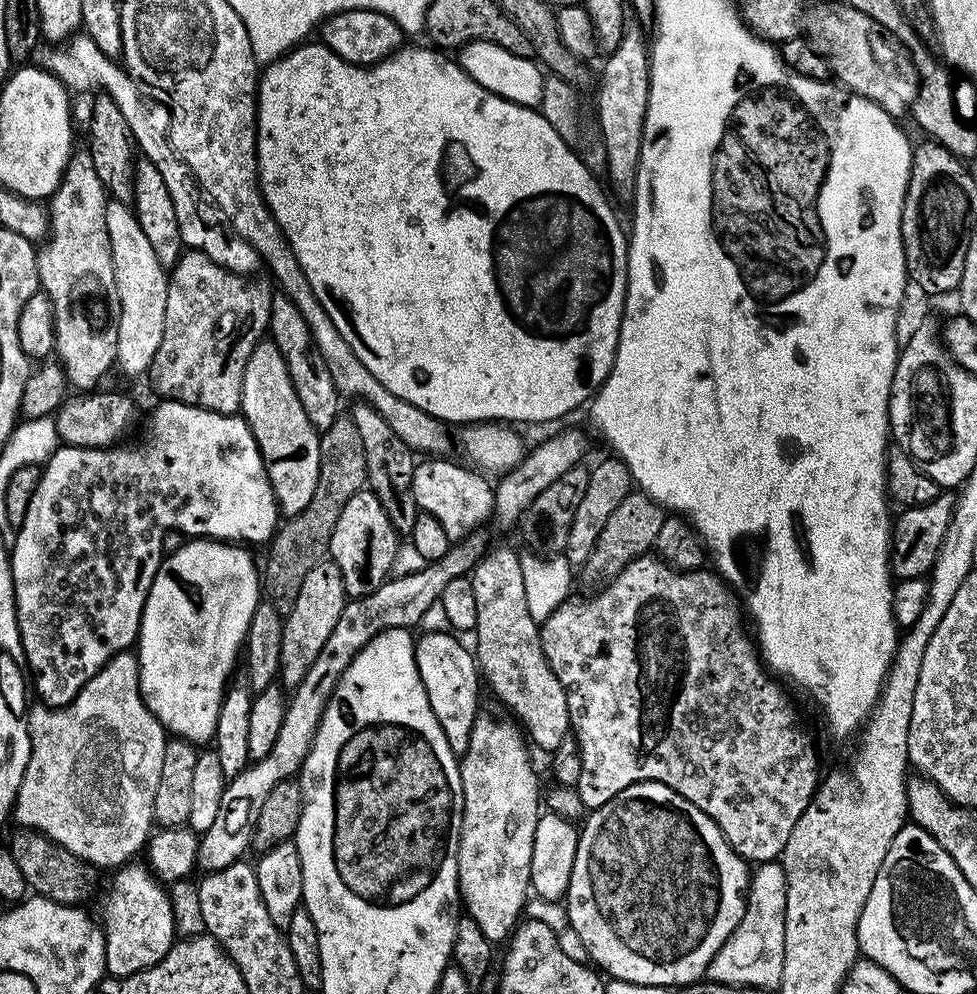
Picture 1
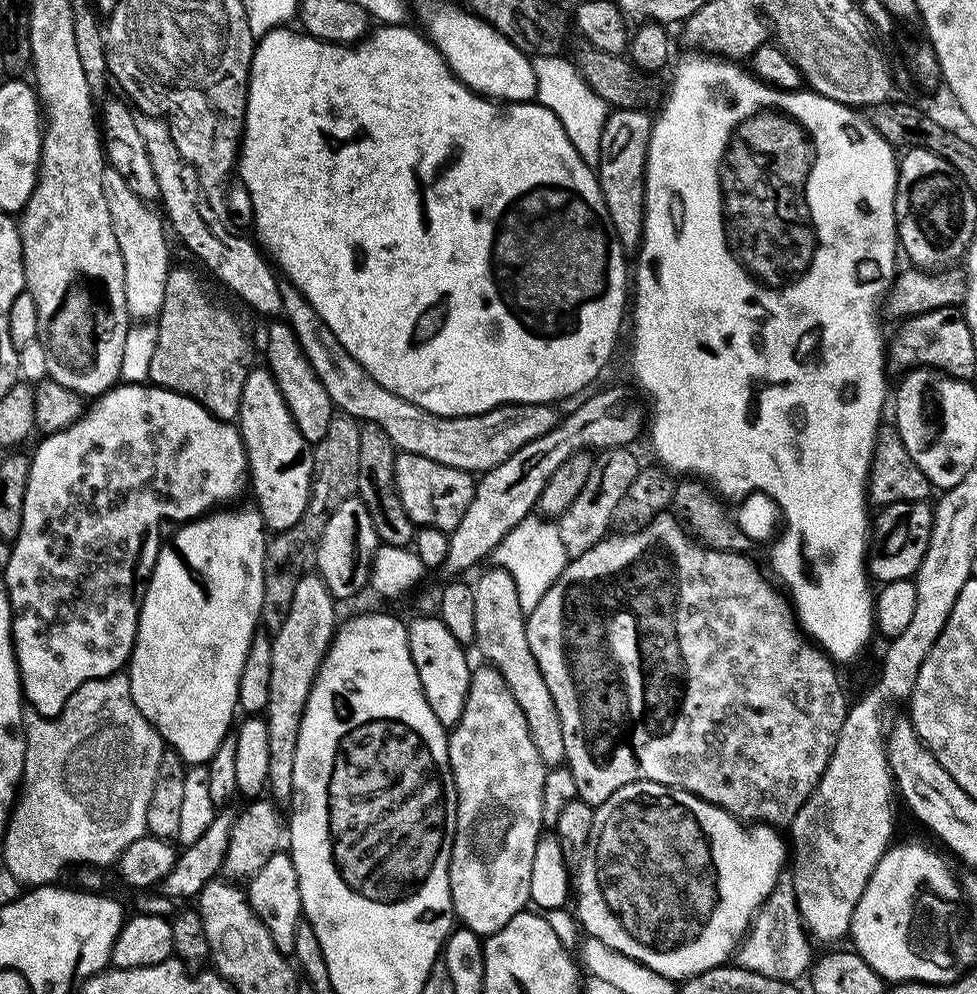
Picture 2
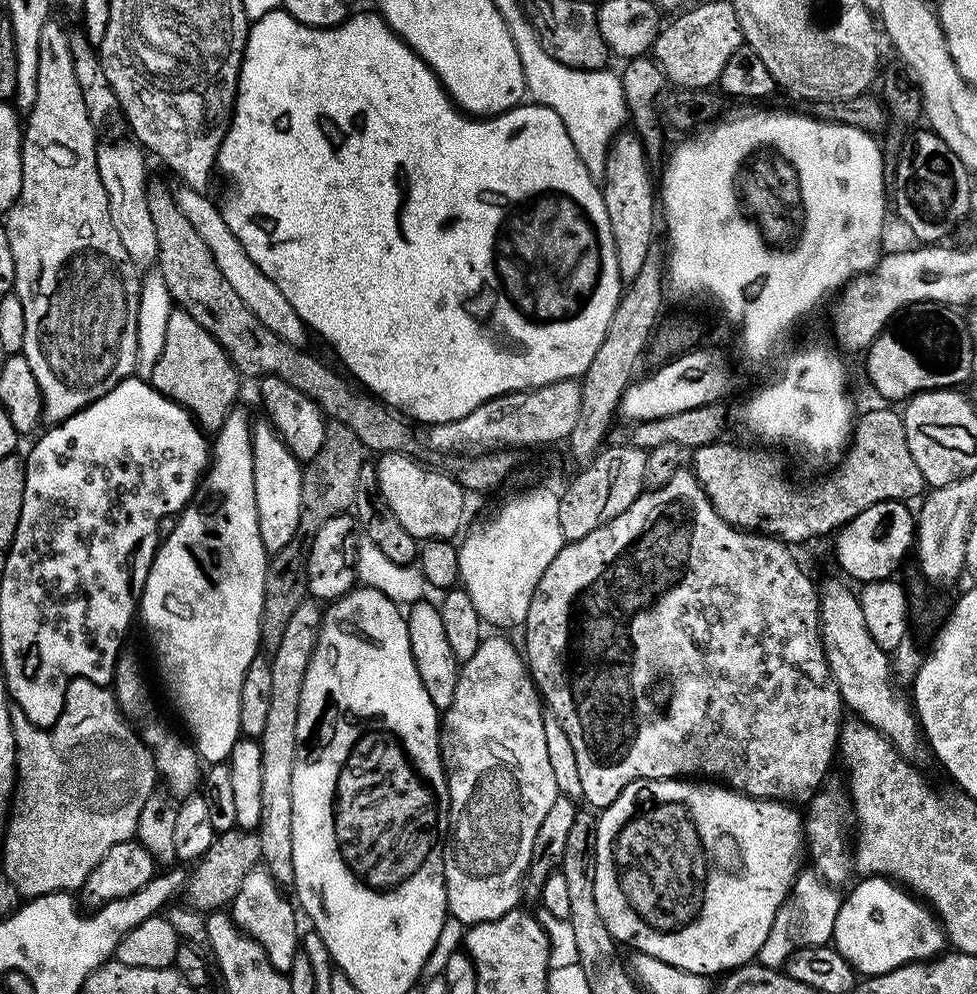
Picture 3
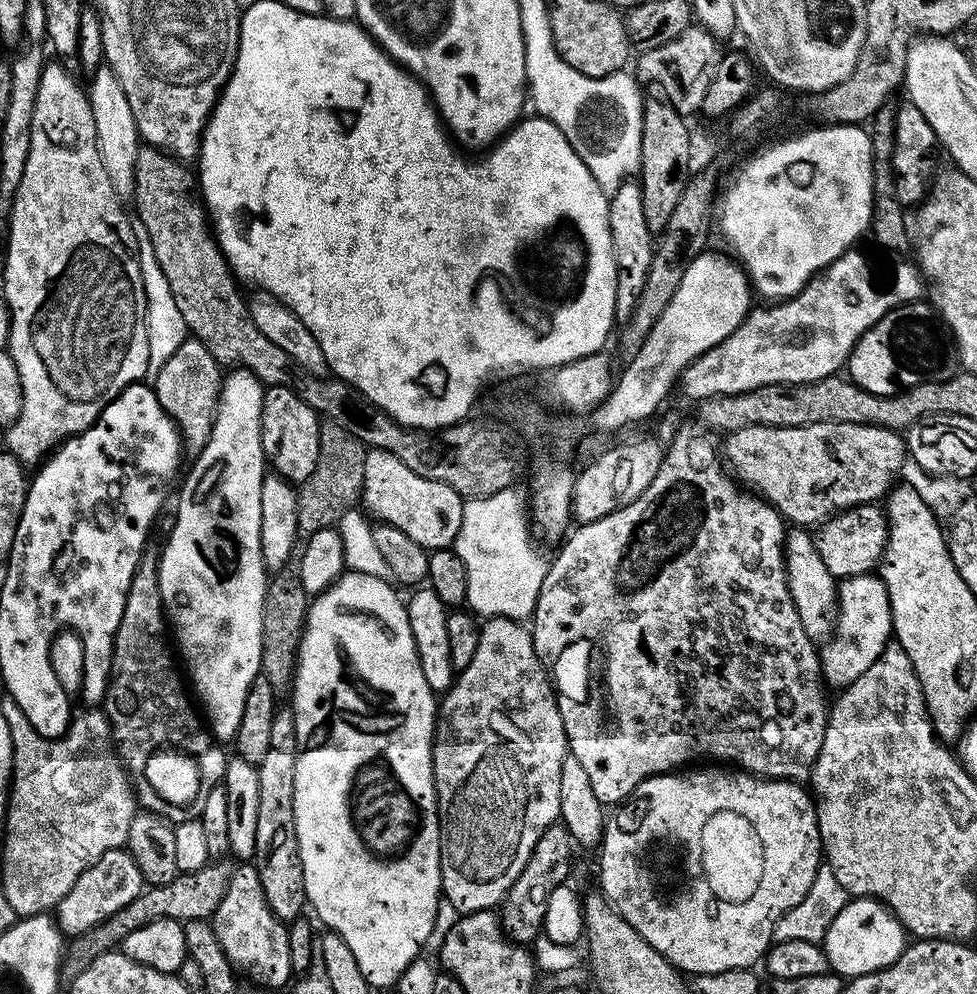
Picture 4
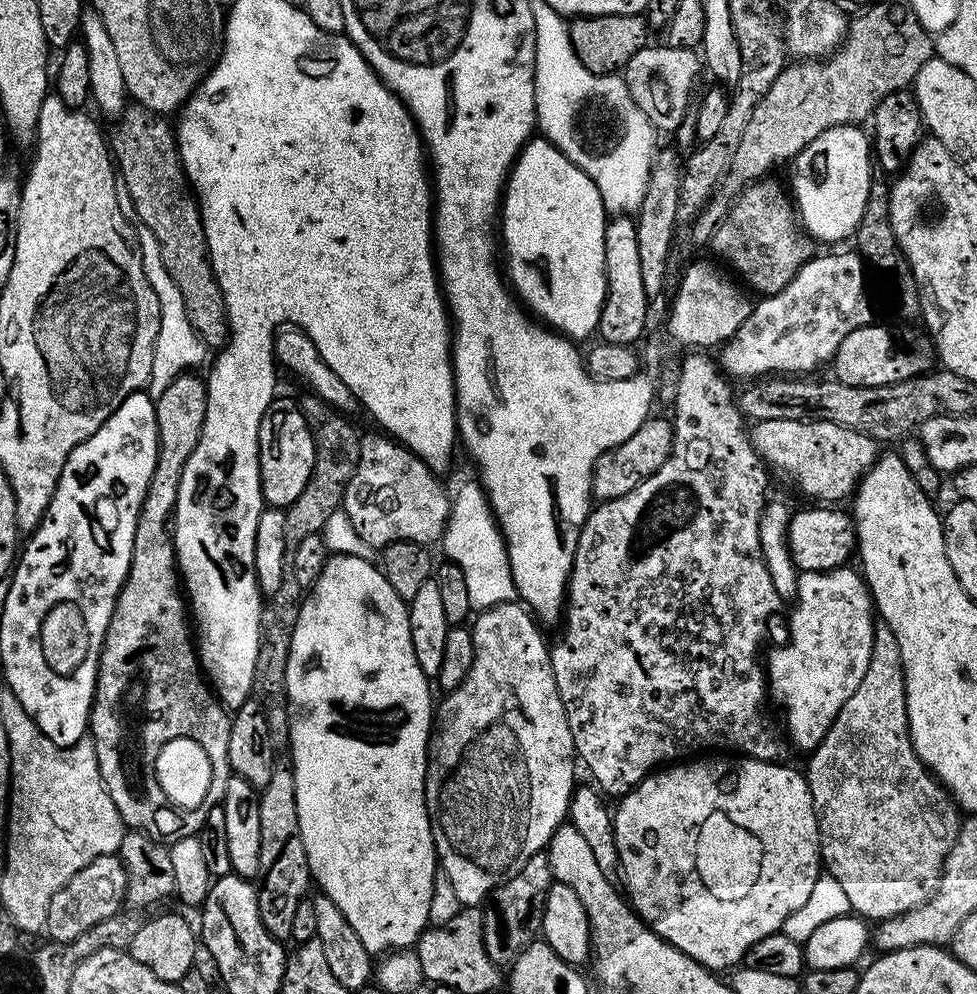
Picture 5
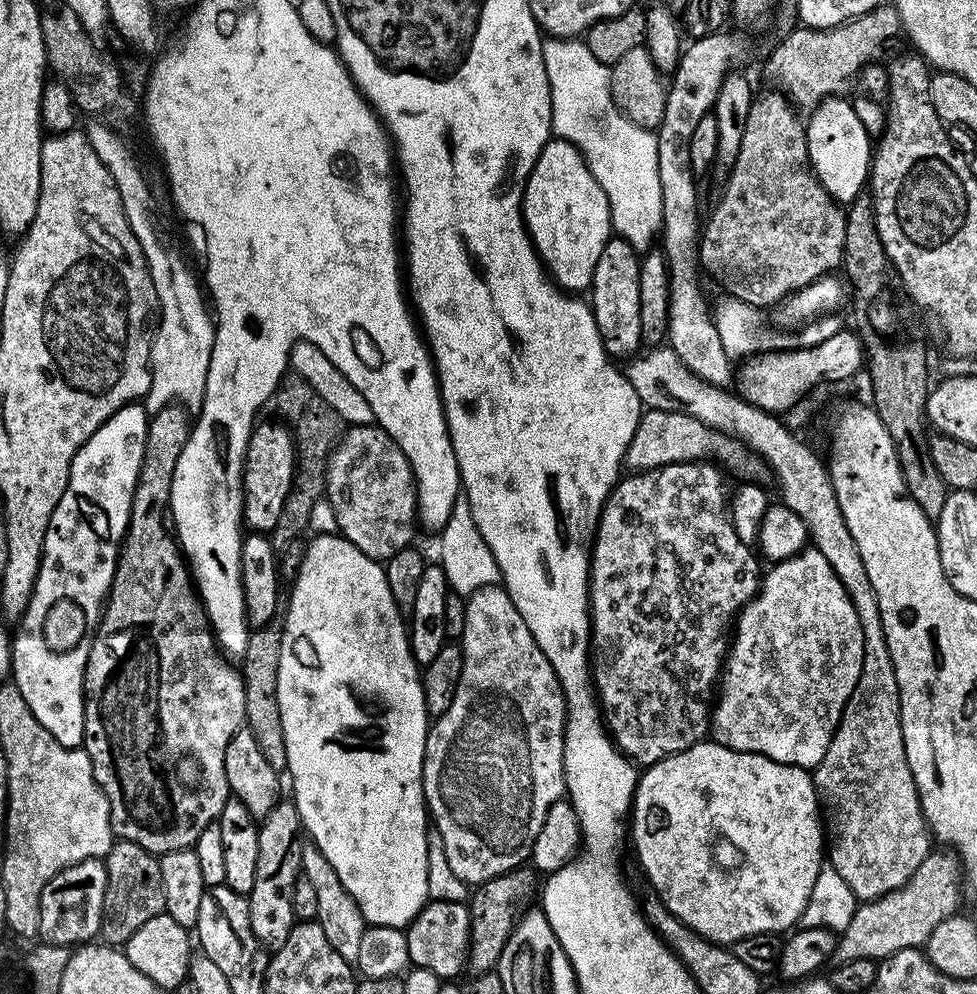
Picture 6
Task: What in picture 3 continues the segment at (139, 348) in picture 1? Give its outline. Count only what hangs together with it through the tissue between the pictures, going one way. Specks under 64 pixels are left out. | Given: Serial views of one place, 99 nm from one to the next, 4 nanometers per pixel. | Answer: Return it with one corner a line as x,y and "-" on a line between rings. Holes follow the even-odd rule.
112,140
109,144
97,143
96,165
98,178
102,178
102,186
106,186
110,222
114,222
114,230
118,230
118,238
122,238
122,246
126,246
126,252
130,254
137,269
144,270
156,264
158,238
154,238
154,221
150,218
147,186
150,173
144,165
146,153
139,144
128,140

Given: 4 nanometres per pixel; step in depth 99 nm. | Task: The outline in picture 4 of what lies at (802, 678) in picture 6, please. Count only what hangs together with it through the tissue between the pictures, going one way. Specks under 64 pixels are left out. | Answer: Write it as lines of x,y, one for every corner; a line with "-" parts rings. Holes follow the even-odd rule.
865,574
841,579
836,593
834,635
823,645
825,648
819,649
820,667
824,673
825,685
832,687
833,684
836,690
843,690
854,682
854,678
862,678
862,674
874,663
874,658
882,654
882,650
893,639
893,636
890,594
879,575

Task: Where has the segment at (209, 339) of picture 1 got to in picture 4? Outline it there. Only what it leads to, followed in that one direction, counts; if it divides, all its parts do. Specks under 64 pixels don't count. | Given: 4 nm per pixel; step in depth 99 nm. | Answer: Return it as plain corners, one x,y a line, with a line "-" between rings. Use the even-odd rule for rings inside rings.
189,338
174,350
174,355
162,366
162,370
154,373
154,391
162,410
176,423
180,432
180,443
185,457
195,458
210,442
210,430
216,421
216,407
220,401
222,383
222,366
202,346
202,342

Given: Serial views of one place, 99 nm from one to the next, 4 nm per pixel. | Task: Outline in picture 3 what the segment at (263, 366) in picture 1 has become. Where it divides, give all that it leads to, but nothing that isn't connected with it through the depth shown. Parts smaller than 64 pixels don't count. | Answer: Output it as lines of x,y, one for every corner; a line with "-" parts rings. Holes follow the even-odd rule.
267,422
252,424
252,453
254,454
254,502
258,510
258,530
262,534
262,546
270,554
280,552
294,538
300,521
302,510
302,482
304,481
304,468
301,461
290,454
286,442
277,434
275,428

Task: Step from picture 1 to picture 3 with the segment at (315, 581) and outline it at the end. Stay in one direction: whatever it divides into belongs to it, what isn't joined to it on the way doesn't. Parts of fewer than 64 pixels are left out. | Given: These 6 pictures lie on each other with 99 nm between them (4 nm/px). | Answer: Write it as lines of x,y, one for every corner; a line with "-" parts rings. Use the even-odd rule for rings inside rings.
305,598
294,610
282,642
271,649
270,659
270,707
266,710
266,727
260,735
260,749
262,750
262,818
258,829
261,842
261,856
263,867
276,883
281,886
295,885
294,878
294,762
298,754
298,706
302,702
302,682
306,682
306,670
310,666
310,658
314,654
314,646
318,642
320,626
324,623
321,605
311,598

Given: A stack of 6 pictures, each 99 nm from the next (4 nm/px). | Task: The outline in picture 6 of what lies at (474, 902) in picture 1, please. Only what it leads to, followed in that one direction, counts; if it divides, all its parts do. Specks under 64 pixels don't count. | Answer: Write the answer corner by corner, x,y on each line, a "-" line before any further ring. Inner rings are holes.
499,583
487,585
467,597
466,626
458,641
462,650
462,674
458,678
458,686
454,690
454,702
450,702
450,710
446,714
435,717
431,721
426,738
426,754
424,755
424,803
428,805
434,828
442,836
446,859
454,870
454,875
467,886
479,886
490,878
506,874
510,870
521,867
531,857
534,838
538,838
538,830
546,822
546,814
554,802
558,802
566,792
564,786
564,714
566,705
564,691
542,650
538,650
538,642
534,642
534,634
530,634
530,626
522,622
522,614
518,614
518,606
510,602
510,594

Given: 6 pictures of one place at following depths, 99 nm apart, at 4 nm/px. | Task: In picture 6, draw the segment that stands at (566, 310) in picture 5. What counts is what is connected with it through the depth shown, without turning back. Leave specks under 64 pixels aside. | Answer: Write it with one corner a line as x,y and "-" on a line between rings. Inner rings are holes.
559,138
549,140
542,150
538,162
524,187
524,226
528,237
540,255
540,260
547,268
549,276
569,294
580,294
591,289
594,278
594,266
598,266
598,258
602,255
602,246
613,235
610,206
602,186
590,174
584,156
570,142

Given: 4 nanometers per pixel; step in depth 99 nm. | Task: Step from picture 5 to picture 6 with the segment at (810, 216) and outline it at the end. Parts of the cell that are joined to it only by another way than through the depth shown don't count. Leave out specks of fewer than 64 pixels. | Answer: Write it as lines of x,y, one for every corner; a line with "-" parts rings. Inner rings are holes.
844,98
823,100
811,109
806,120
808,133
808,163
820,179
820,184
832,199
847,206
859,192
865,191
870,180
870,165
874,151
868,131
858,122
851,103

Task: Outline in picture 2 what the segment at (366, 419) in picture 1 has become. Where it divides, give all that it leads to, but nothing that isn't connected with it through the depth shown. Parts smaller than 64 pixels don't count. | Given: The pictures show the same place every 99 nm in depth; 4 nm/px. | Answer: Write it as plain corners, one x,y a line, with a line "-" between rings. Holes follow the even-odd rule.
361,423
358,434
358,486
356,496
370,510
370,518
374,518
374,530
381,544
409,547
416,536
417,525
406,514
406,506
402,506
402,498
398,498
398,490
394,482
394,462
398,450
394,442
382,430
382,426

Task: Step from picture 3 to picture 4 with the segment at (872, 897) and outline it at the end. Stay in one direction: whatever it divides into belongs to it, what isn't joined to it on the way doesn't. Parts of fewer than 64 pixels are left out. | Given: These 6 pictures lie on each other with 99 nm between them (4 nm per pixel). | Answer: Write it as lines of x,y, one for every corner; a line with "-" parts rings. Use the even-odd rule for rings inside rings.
852,898
840,911
838,918
830,922
822,947
831,971
845,978
855,978
893,964
905,950
904,936
906,937
906,929
892,913
891,908
887,908
878,900

